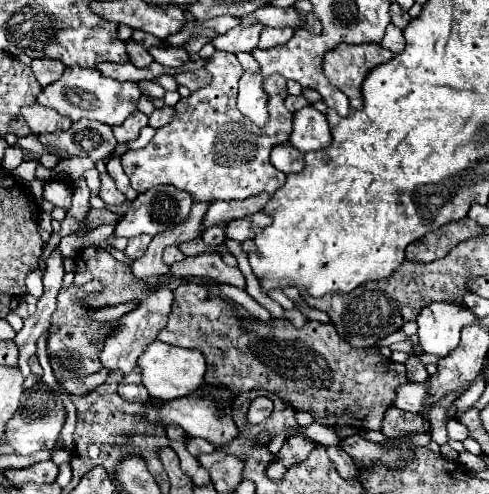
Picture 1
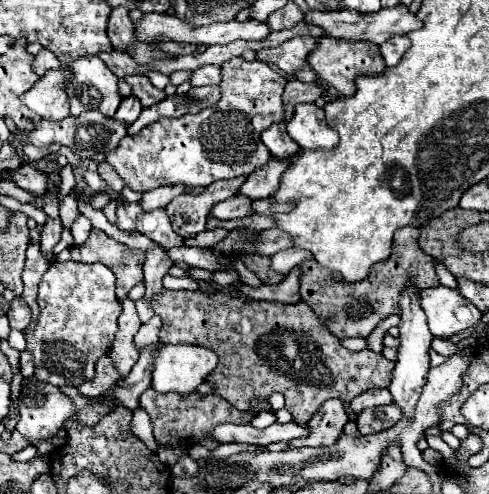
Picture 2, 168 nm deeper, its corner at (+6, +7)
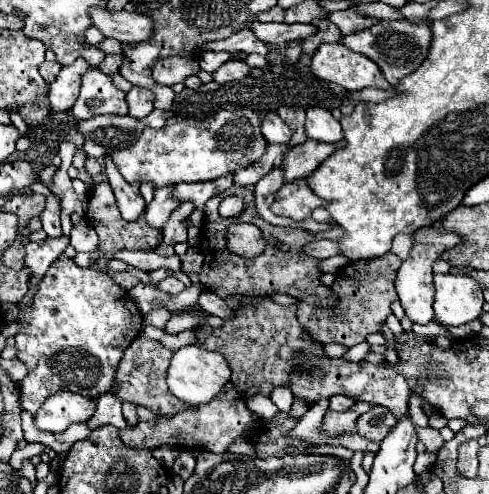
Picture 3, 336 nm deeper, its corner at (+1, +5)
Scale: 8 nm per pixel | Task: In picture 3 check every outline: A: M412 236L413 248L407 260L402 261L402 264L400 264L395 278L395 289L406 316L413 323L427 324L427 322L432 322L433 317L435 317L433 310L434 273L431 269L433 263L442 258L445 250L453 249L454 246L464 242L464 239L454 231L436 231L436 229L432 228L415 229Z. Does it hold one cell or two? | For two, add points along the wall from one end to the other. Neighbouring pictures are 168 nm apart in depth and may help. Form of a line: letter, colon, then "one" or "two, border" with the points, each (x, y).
A: one

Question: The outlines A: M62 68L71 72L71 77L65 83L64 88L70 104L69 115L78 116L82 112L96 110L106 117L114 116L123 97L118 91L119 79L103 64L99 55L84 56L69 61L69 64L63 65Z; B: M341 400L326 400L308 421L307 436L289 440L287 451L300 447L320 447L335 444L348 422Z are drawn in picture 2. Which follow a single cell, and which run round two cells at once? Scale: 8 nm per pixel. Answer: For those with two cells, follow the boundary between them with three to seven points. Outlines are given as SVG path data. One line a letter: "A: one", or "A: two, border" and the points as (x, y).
A: one
B: one

